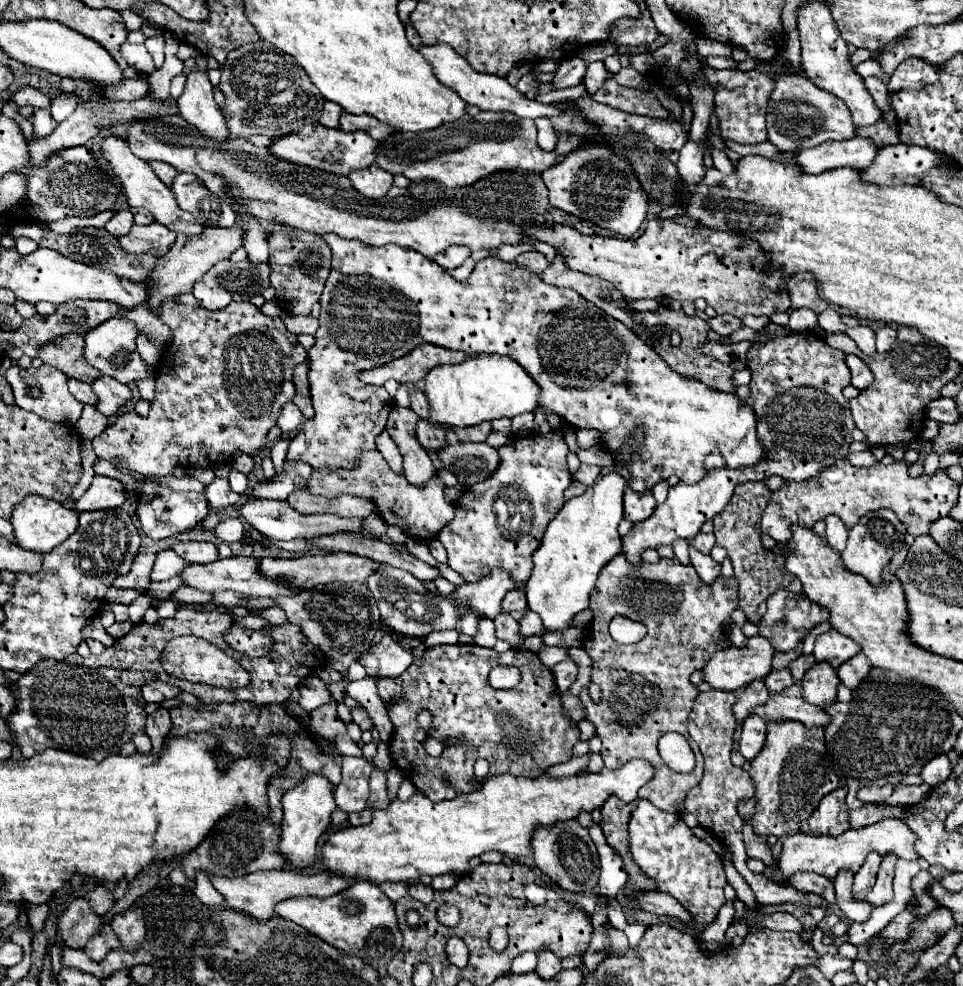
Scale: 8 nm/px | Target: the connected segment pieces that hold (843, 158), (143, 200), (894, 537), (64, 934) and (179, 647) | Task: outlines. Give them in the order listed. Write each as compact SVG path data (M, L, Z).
M852 138L842 142L822 142L816 148L796 150L796 164L806 174L822 174L836 168L864 168L870 166L876 156L876 146L868 138Z
M108 136L104 138L102 142L102 152L104 152L104 158L110 162L110 166L114 168L114 174L120 178L122 182L122 188L126 192L126 198L128 198L128 204L130 206L136 206L136 208L146 208L152 212L154 220L164 224L166 228L170 228L172 232L182 232L182 234L200 234L200 230L204 230L196 218L192 218L192 214L180 210L180 206L176 204L176 198L174 198L174 192L170 188L164 186L164 182L160 182L154 174L154 170L148 166L148 162L140 160L140 158L134 158L134 154L128 150L128 144L116 136Z
M880 510L880 512L868 512L860 522L850 530L846 550L842 552L842 564L854 572L862 574L870 584L874 586L886 586L882 584L882 568L890 562L890 558L904 546L906 540L906 530L904 524L890 512L890 510Z
M74 898L56 922L58 936L68 948L84 948L88 938L100 930L102 918L92 914L86 898Z
M180 636L174 638L166 644L164 652L162 652L162 666L164 670L180 680L188 680L188 682L200 682L200 684L208 684L223 689L237 689L248 686L250 684L250 674L232 658L228 658L220 648L216 648L214 644L200 640L200 638L192 638L192 636Z

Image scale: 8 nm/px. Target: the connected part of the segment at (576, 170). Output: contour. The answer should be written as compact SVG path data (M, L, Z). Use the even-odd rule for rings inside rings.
M602 142L582 144L572 150L560 164L548 168L542 180L550 192L550 204L574 214L594 226L608 228L620 236L632 238L648 212L648 194L642 190L630 162Z

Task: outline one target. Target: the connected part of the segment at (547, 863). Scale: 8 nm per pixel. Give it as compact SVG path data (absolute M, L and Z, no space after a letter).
M578 820L558 822L554 828L540 828L536 830L532 838L532 850L534 850L534 862L536 866L562 890L568 892L590 892L598 884L600 874L600 860L596 846L592 838L588 836L588 830L578 824Z

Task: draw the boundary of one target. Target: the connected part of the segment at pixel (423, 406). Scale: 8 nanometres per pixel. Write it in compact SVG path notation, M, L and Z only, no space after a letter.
M410 392L410 408L418 414L418 418L428 418L428 400L424 398L424 392Z

